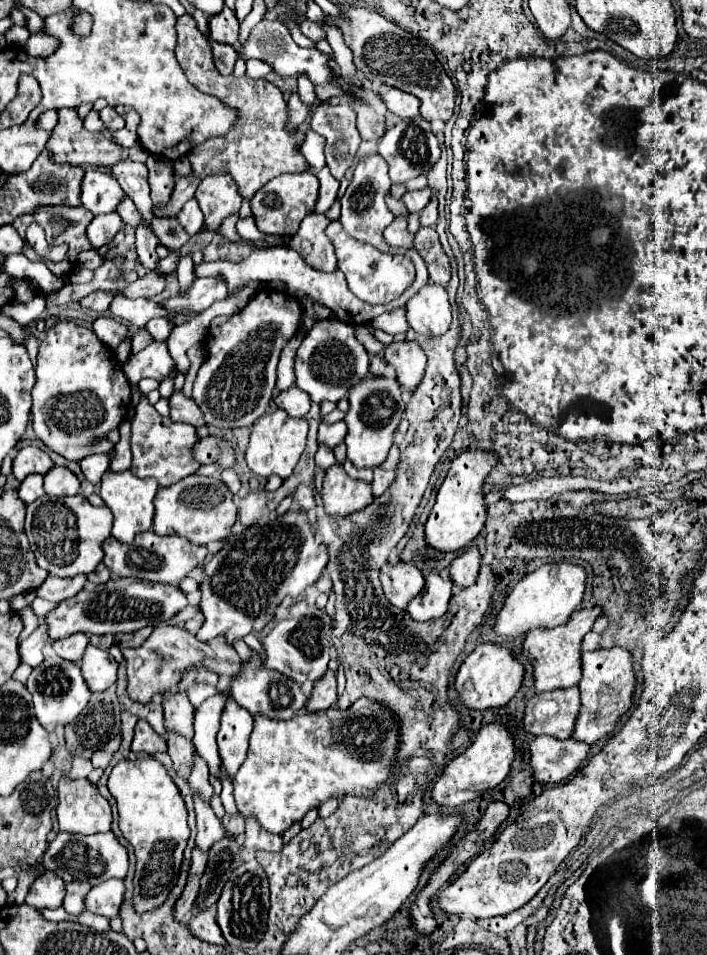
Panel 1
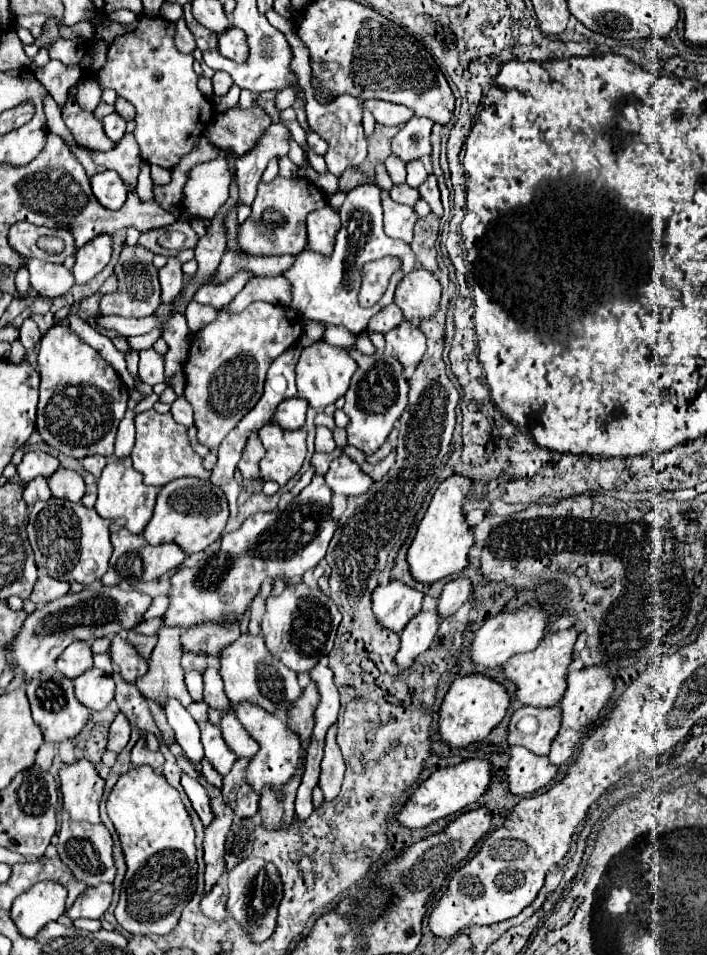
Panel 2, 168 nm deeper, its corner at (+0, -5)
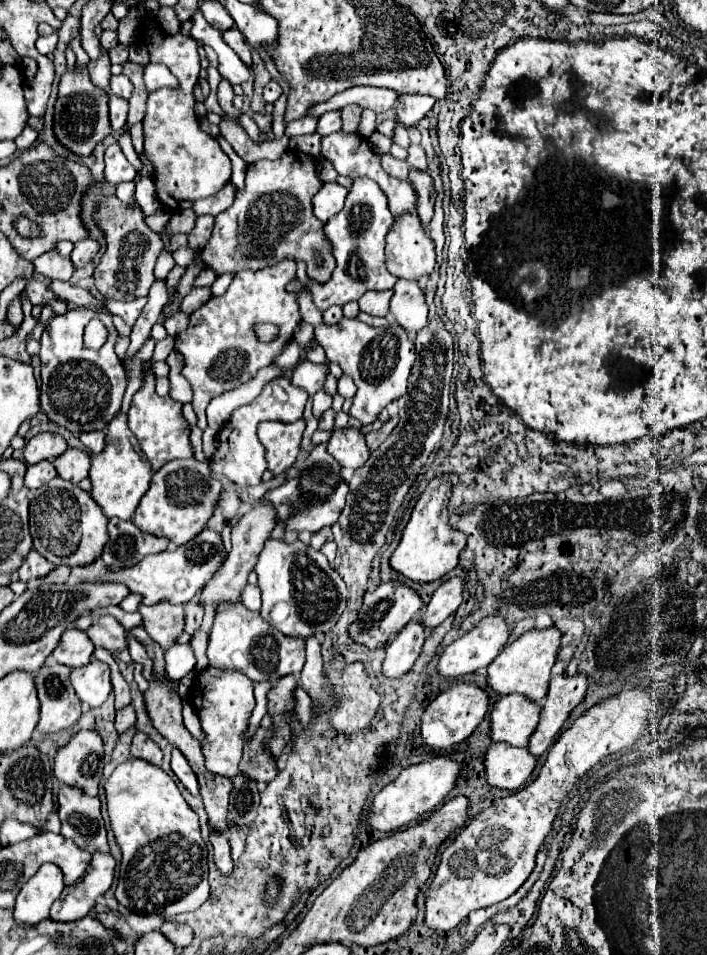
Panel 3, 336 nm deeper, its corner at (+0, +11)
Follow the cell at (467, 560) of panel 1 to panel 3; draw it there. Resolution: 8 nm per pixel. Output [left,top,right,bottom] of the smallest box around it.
[421,578,463,630]

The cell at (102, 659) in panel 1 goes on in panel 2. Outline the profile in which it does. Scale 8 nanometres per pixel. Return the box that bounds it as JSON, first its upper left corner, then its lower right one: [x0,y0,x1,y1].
[75,668,115,710]

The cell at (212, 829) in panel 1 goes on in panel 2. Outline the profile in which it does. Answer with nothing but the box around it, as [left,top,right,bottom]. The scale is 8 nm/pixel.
[181,774,213,828]

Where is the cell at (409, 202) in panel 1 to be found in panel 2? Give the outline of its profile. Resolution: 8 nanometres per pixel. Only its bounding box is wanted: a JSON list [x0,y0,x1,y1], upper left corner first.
[391,184,421,206]

